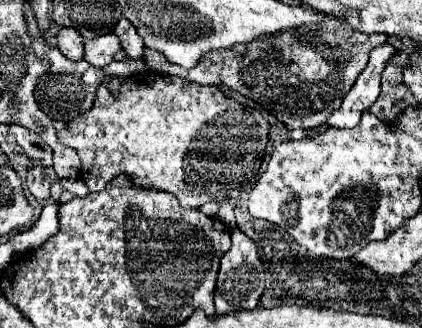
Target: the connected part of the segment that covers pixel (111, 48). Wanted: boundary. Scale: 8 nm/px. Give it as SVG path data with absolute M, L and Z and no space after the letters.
M109 33L109 35L103 35L101 39L85 41L83 59L89 61L95 69L103 69L105 65L109 65L113 61L113 55L117 51L121 51L121 43L119 43L117 35Z

